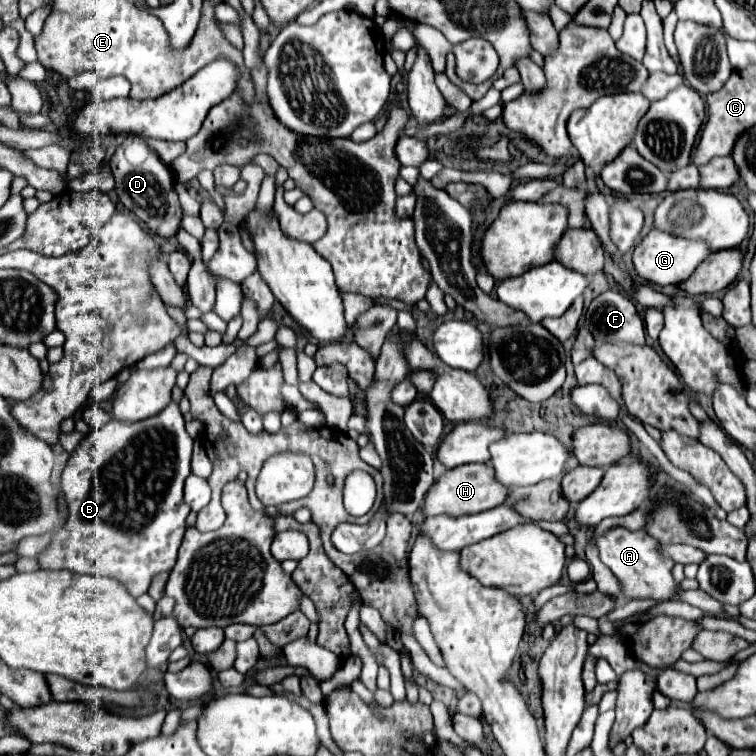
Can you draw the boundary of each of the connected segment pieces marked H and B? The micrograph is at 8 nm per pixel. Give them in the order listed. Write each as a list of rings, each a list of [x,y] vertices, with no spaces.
[[[465,464],[457,466],[453,470],[447,470],[435,484],[433,490],[425,496],[423,510],[427,516],[437,516],[437,514],[475,514],[483,510],[491,510],[495,506],[501,506],[505,498],[509,498],[509,486],[501,484],[495,474],[491,464]]]
[[[171,402],[159,414],[135,422],[133,426],[105,424],[101,430],[89,432],[71,452],[61,474],[61,490],[69,516],[63,528],[53,536],[51,544],[37,556],[39,566],[113,576],[127,586],[133,598],[145,594],[153,574],[171,570],[177,562],[177,550],[187,530],[185,518],[189,514],[189,506],[183,502],[183,482],[191,474],[191,454],[193,438],[185,430],[177,402]]]

